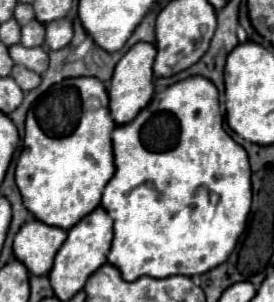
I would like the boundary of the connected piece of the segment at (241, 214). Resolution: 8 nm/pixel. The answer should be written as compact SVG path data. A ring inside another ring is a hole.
M195 75L169 85L161 93L155 93L147 109L143 109L131 123L115 127L113 149L115 149L115 175L111 177L111 181L103 191L101 205L115 223L115 237L107 261L121 271L123 279L135 281L143 275L157 279L169 275L191 277L191 275L201 275L225 263L229 253L235 249L239 235L246 229L252 203L252 171L247 159L247 151L239 143L235 143L231 135L223 129L223 115L219 109L217 87L209 79ZM185 129L193 129L193 135L185 135L183 133ZM197 189L207 189L209 193L215 193L213 197L205 197L203 201L199 201L199 217L197 217L197 201L193 203Z

